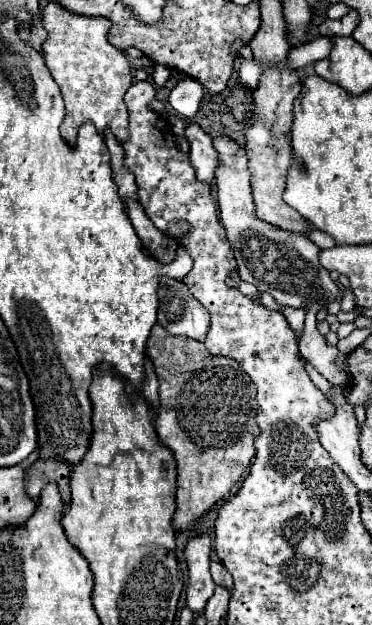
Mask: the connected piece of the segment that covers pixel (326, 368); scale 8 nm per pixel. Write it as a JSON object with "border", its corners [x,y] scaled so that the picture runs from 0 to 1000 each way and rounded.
{"border":[[[833,485],[823,494],[823,523],[806,539],[806,565],[817,574],[828,574],[860,600],[871,600],[898,619],[935,619],[935,597],[930,597],[930,578],[935,571],[909,562],[909,555],[892,555],[876,549],[871,536],[849,526],[849,501],[860,488]]]}

